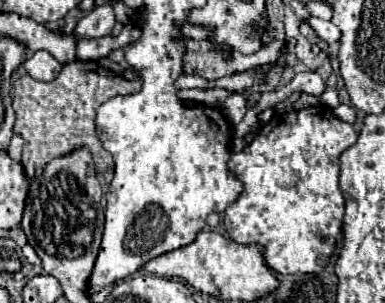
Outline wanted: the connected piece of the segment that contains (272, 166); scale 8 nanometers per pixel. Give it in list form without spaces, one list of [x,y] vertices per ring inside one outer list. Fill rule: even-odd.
[[[328,105],[274,115],[258,131],[250,145],[246,145],[240,153],[232,153],[228,161],[230,171],[244,183],[242,195],[224,213],[228,235],[242,245],[260,245],[264,263],[280,275],[322,271],[338,247],[338,233],[342,235],[344,197],[338,187],[338,157],[342,151],[354,145],[356,139],[358,135],[354,127],[340,121]]]

